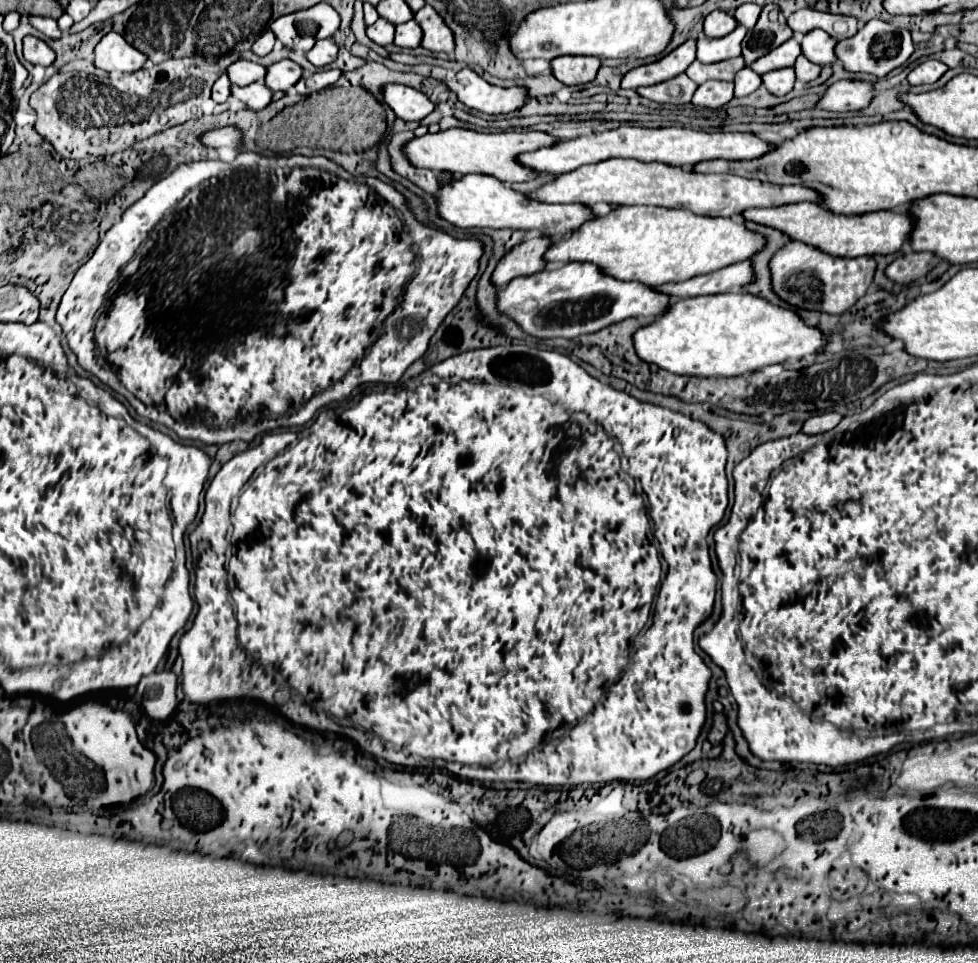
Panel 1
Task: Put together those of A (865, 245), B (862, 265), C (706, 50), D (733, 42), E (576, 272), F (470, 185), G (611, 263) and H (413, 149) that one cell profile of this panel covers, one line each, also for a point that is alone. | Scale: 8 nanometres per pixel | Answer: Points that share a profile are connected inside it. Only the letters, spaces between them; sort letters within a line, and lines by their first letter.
A
B
C D
E
F
G
H

